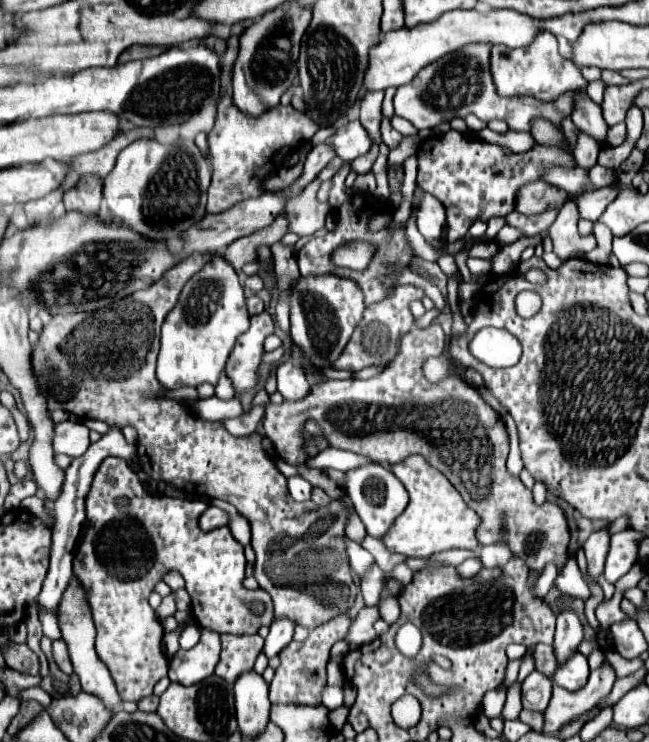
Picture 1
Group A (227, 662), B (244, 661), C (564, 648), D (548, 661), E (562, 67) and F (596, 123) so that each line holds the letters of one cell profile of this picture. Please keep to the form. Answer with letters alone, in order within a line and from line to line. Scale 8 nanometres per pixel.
A B
C
D
E
F

